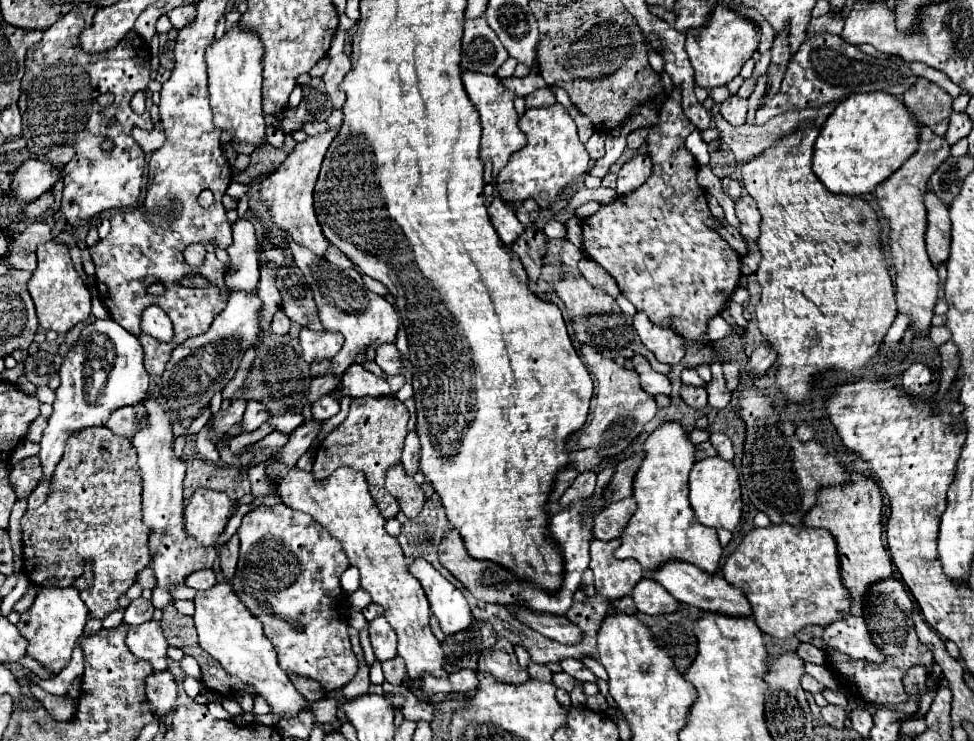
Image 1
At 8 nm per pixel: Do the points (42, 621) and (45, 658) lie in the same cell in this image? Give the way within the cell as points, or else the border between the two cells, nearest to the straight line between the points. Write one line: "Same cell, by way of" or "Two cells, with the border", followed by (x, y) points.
Same cell, by way of (52, 623), (49, 655)

